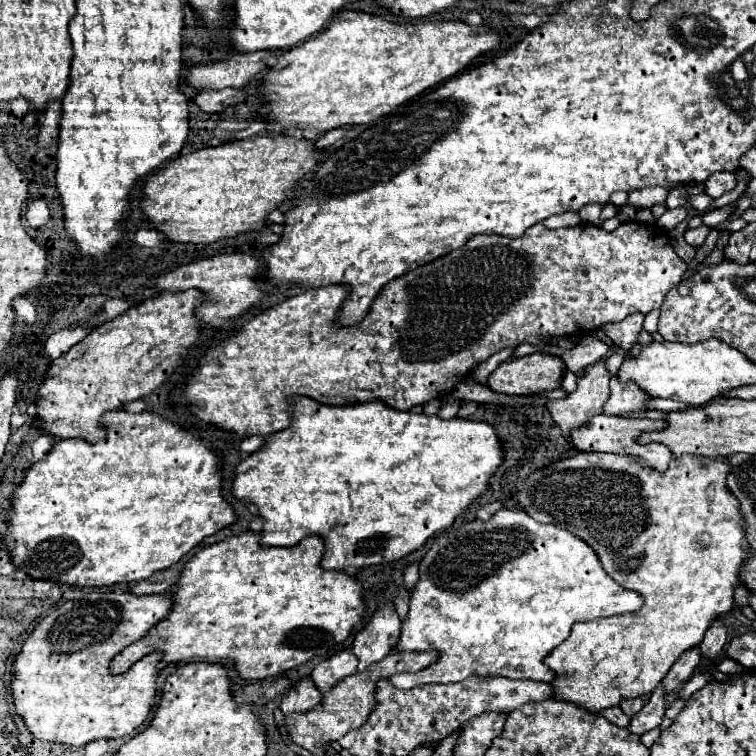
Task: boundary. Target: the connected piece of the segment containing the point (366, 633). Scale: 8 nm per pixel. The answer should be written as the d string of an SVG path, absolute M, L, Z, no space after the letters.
M393 606L379 608L371 620L355 634L353 654L359 658L359 670L383 660L397 644L401 620Z

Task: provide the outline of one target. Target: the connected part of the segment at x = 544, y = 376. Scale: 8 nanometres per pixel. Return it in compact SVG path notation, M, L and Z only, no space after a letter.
M531 354L509 358L499 364L489 376L489 388L509 396L531 396L545 390L561 388L565 366L563 360L551 354Z

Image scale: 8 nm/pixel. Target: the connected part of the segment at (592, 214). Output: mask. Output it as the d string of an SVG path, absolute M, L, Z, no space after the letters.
M585 204L585 208L579 210L579 216L581 216L583 224L595 224L601 210L603 210L603 204Z

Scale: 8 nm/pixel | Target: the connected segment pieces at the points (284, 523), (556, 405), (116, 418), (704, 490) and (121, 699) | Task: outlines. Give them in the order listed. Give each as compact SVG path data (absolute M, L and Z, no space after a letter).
M297 396L295 406L291 412L291 424L275 434L269 434L265 444L253 452L249 458L239 462L235 468L233 484L231 484L231 494L237 500L251 502L257 506L259 516L263 518L263 532L261 532L261 544L263 546L293 546L305 536L319 536L323 538L325 544L325 554L321 558L321 568L325 570L345 570L345 568L361 568L361 566L373 566L373 564L383 564L383 562L393 562L409 552L421 548L427 538L433 534L449 528L453 520L479 496L485 492L489 478L497 470L497 466L503 462L503 450L501 442L493 430L493 426L485 422L471 422L463 418L453 418L453 420L441 420L439 416L425 416L425 414L411 414L411 412L397 412L393 408L385 408L381 400L365 402L365 404L355 404L355 406L325 406L317 404L311 398Z
M603 360L589 364L585 374L577 378L577 390L561 400L549 400L547 408L553 422L561 428L563 436L585 424L591 416L603 414L603 406L609 398L611 374Z
M111 410L111 412L105 412L105 416L101 416L101 424L105 424L105 430L107 430L105 440L99 440L97 444L89 444L81 438L59 440L43 460L35 462L27 470L23 484L17 486L17 490L13 494L13 500L11 500L13 518L7 520L7 532L3 536L3 542L5 542L5 548L11 556L13 566L19 572L27 574L29 578L51 580L57 584L69 584L69 586L79 586L79 588L93 588L93 586L109 586L109 584L143 580L143 578L149 578L153 572L169 568L181 556L185 556L189 550L199 546L203 542L203 538L207 538L207 536L215 534L217 530L235 522L233 508L229 504L225 504L225 500L221 498L221 472L217 466L217 456L213 450L209 450L205 446L207 444L205 440L191 436L189 432L181 430L177 424L171 424L169 420L163 420L161 416L151 414L151 412L131 414L125 410Z
M575 454L569 458L561 458L555 460L553 464L545 466L545 468L537 468L533 470L527 478L523 478L523 482L517 486L517 502L519 506L537 522L541 524L549 524L549 518L553 518L553 524L559 524L565 530L571 530L577 538L585 540L585 544L589 544L595 552L597 558L601 560L601 566L605 568L605 572L623 588L629 588L637 594L643 596L643 606L639 612L631 612L631 614L621 614L621 616L609 616L609 618L599 618L593 622L577 622L571 630L571 636L559 644L547 658L545 664L557 674L557 680L553 680L553 700L563 700L563 702L573 702L579 708L591 712L591 714L599 714L605 708L611 706L619 706L621 700L627 698L637 698L637 696L647 696L653 692L653 688L665 678L665 674L669 672L669 668L673 666L673 662L687 650L697 646L703 636L705 630L709 628L709 624L727 614L735 602L733 602L733 588L735 584L739 584L739 566L745 562L745 556L749 552L747 548L747 540L745 540L745 532L741 526L741 514L739 514L739 504L733 498L733 494L725 488L725 478L727 478L727 464L723 460L711 460L711 462L703 462L701 458L695 456L681 456L681 458L673 458L669 462L669 468L665 472L657 472L651 468L643 468L639 466L639 460L633 456L617 456L617 454Z
M89 592L83 600L69 600L47 618L43 618L25 640L21 652L13 662L11 694L15 712L25 720L29 732L43 742L59 742L69 746L85 746L101 738L123 738L143 728L147 712L155 702L155 680L161 652L153 652L135 662L125 674L109 676L109 662L117 656L127 640L143 638L147 630L171 612L171 598L167 596L135 596L131 592Z

